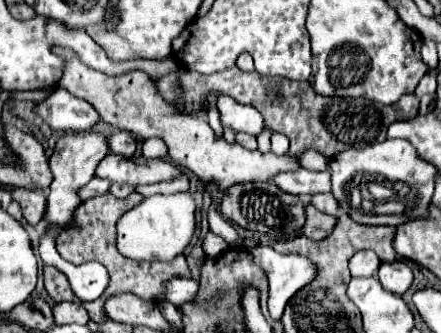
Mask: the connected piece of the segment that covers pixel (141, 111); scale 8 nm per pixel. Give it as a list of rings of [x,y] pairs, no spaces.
[[[59,48],[59,54],[65,56],[65,62],[67,62],[65,74],[59,82],[61,88],[93,104],[101,120],[107,124],[133,132],[143,140],[161,138],[169,148],[171,160],[183,168],[189,168],[193,174],[201,178],[201,182],[215,180],[219,188],[225,190],[233,184],[245,184],[255,180],[263,182],[269,176],[273,176],[273,172],[299,168],[297,160],[289,154],[277,156],[273,152],[267,152],[267,154],[261,154],[259,150],[249,152],[239,144],[227,144],[223,138],[217,140],[203,116],[193,116],[191,112],[179,110],[171,102],[163,100],[153,80],[141,70],[135,70],[123,76],[107,76],[103,72],[93,72],[93,68],[87,68],[85,64],[81,64],[81,60],[77,60],[77,56],[73,56],[73,52],[65,48]]]

